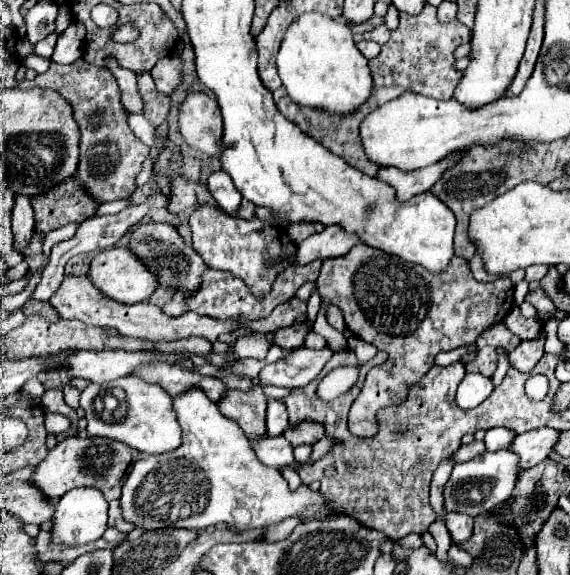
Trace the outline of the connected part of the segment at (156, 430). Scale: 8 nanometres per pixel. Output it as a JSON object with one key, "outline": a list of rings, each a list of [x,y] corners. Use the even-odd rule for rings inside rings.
{"outline":[[[126,376],[126,378],[118,378],[106,384],[90,384],[82,396],[80,396],[80,406],[86,412],[86,420],[88,420],[88,434],[90,436],[102,436],[102,438],[112,438],[118,442],[124,442],[136,450],[140,450],[142,454],[162,454],[168,450],[174,450],[180,444],[180,426],[176,422],[176,416],[172,414],[172,398],[156,384],[148,384],[136,376]],[[114,386],[120,386],[126,392],[126,404],[128,404],[128,412],[124,416],[124,420],[120,422],[104,422],[96,416],[94,410],[94,398],[96,394],[110,390]]]}

